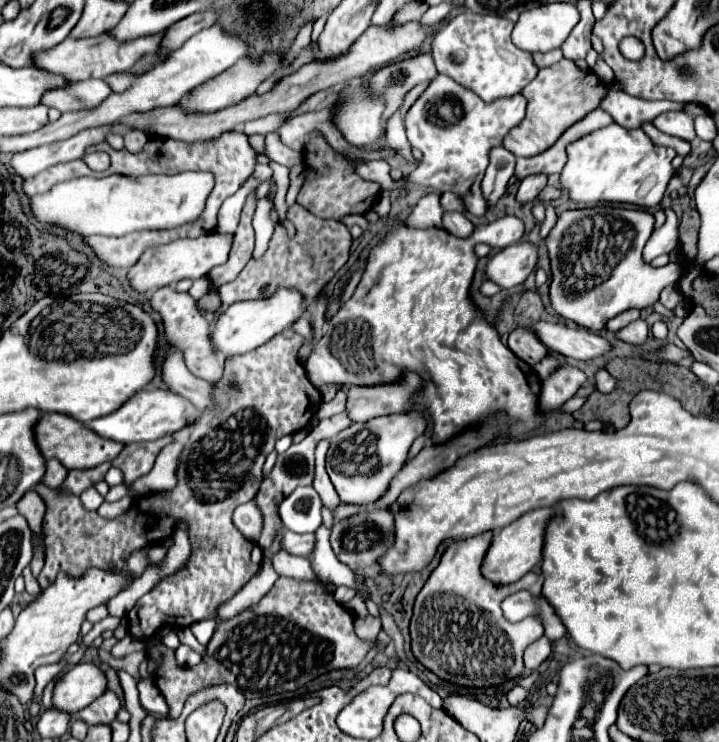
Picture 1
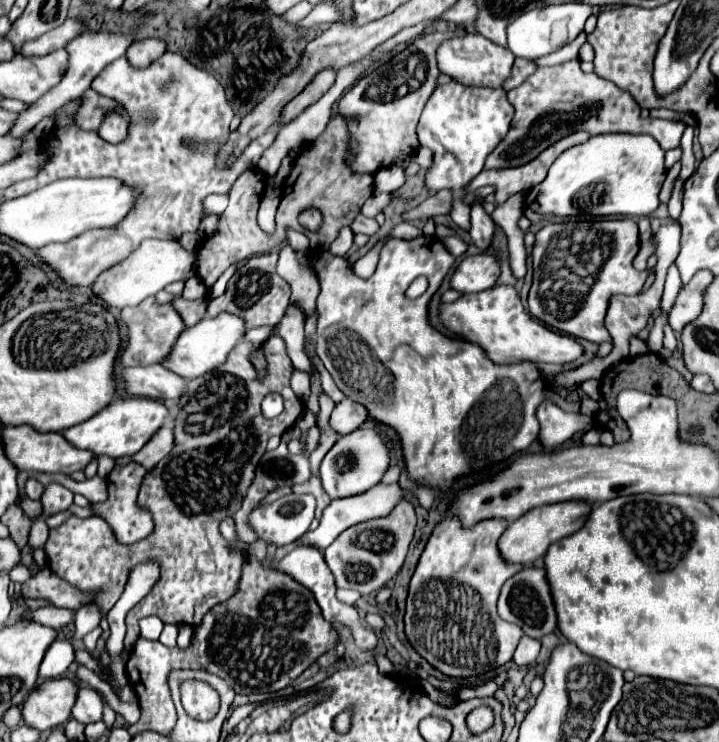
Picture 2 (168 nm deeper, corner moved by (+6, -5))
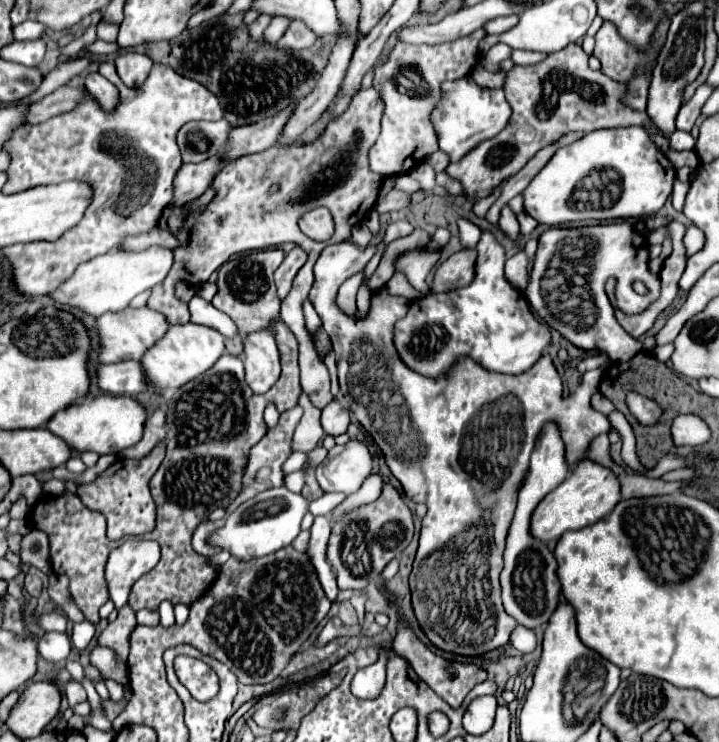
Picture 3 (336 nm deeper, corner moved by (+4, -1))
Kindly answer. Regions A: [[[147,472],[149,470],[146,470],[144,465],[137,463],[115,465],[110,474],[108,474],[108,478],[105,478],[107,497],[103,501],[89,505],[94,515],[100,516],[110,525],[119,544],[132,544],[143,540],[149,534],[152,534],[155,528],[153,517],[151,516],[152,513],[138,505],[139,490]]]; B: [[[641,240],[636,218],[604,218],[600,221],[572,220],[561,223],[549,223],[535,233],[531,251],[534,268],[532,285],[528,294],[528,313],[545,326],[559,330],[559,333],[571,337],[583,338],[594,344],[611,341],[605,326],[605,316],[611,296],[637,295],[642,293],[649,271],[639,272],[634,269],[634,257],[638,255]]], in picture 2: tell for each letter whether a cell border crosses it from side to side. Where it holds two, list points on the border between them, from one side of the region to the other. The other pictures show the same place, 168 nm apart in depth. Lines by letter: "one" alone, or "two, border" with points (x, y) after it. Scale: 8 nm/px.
A: one
B: one

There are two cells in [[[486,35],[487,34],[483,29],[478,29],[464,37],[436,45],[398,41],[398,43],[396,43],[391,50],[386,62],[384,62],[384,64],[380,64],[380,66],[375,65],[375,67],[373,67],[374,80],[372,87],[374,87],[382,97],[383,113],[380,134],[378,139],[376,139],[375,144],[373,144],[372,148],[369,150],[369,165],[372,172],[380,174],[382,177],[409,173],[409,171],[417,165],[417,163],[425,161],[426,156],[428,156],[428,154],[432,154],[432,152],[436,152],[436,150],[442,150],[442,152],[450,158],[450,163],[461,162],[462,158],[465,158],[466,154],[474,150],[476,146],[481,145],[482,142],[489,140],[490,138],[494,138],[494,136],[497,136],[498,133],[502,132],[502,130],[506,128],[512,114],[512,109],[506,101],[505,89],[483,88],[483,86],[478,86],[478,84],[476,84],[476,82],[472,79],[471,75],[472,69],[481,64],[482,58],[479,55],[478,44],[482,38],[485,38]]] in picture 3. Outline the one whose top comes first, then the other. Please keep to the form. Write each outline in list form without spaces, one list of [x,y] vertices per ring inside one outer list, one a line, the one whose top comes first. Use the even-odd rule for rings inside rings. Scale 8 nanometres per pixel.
[[[478,29],[464,37],[436,45],[398,41],[386,62],[373,67],[374,80],[372,87],[382,97],[383,113],[380,134],[369,150],[369,165],[372,172],[380,174],[382,177],[409,173],[417,163],[425,161],[428,154],[439,150],[435,132],[430,123],[430,114],[441,98],[441,84],[444,81],[457,80],[457,78],[471,75],[472,69],[481,64],[482,58],[479,55],[478,44],[486,35],[483,29]]]
[[[466,75],[441,84],[441,98],[430,114],[439,150],[450,158],[450,163],[461,162],[466,154],[482,142],[494,138],[506,128],[512,114],[505,98],[505,89],[483,88]]]

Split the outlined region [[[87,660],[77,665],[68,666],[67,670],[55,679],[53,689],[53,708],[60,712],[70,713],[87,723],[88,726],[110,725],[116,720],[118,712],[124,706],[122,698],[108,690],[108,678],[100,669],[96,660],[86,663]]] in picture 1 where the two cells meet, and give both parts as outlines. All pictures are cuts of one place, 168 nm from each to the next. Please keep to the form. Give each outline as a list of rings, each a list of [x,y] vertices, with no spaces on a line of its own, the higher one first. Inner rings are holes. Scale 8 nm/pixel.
[[[96,660],[68,666],[67,670],[55,679],[53,689],[53,708],[60,712],[77,715],[84,707],[92,704],[106,690],[108,678]]]
[[[106,690],[98,699],[77,713],[76,717],[88,726],[110,725],[116,720],[118,712],[124,706],[122,698],[116,693]]]

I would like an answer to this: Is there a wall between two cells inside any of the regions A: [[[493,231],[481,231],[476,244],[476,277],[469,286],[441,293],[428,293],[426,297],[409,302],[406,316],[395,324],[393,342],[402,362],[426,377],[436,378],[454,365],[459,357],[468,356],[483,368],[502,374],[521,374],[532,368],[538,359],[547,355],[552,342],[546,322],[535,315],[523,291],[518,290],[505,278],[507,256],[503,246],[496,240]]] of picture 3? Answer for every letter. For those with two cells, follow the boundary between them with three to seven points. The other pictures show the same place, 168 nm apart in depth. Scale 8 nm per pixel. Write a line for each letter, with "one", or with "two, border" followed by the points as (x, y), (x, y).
A: one

